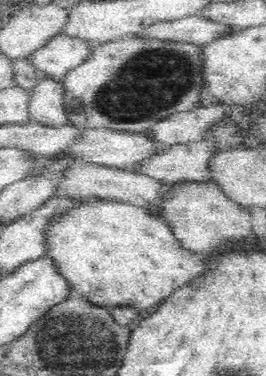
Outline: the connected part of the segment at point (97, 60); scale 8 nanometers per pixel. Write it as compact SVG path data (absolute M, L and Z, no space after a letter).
M125 35L95 46L85 62L79 63L64 76L60 86L63 89L63 113L67 124L78 129L91 127L143 133L170 114L187 112L195 107L199 96L205 91L200 70L199 48L194 44Z

